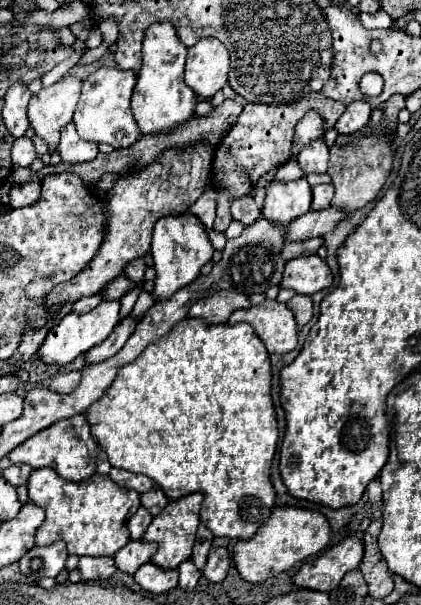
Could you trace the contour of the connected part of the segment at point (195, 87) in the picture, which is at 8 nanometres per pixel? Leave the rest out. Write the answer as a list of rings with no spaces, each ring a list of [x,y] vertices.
[[[200,39],[188,49],[186,85],[200,97],[212,97],[226,83],[230,69],[228,49],[218,39]]]

